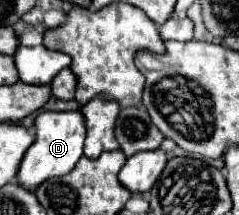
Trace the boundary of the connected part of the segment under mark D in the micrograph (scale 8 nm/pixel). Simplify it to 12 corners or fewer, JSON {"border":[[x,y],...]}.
{"border":[[42,112],[16,184],[36,190],[82,158],[78,112]]}

